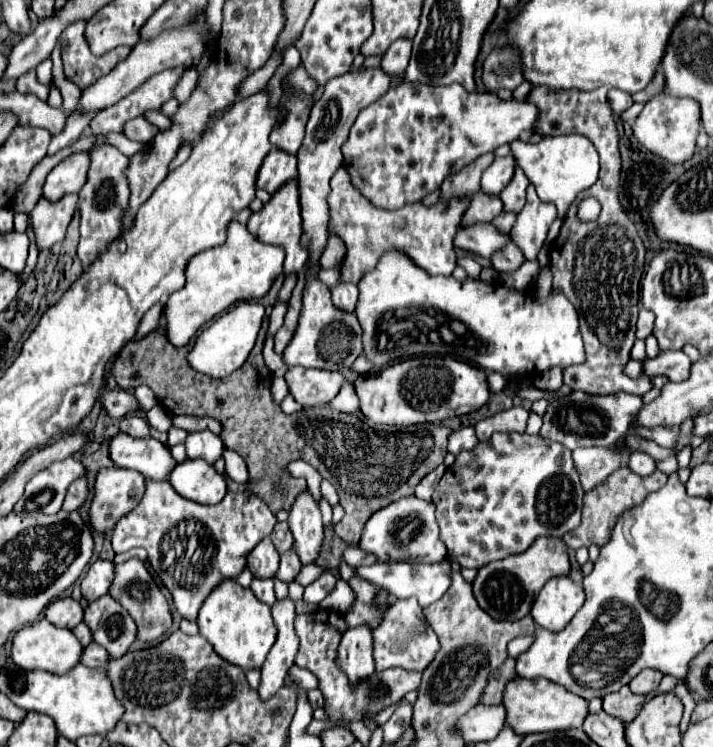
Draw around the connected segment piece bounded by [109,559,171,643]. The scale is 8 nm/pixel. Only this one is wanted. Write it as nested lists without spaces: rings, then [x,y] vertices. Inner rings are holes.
[[[129,559],[121,565],[115,565],[115,579],[109,587],[109,595],[119,601],[129,615],[133,617],[135,625],[137,625],[137,639],[139,641],[159,641],[163,637],[163,633],[171,627],[171,611],[169,611],[169,603],[163,597],[161,589],[157,587],[157,583],[153,581],[149,567],[139,561],[139,559]]]

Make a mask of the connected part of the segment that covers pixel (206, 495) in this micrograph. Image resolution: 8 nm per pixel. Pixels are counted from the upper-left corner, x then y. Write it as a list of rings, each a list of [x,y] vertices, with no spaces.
[[[185,459],[183,463],[177,463],[173,473],[169,473],[169,483],[181,497],[203,505],[215,505],[227,493],[225,477],[201,459]]]

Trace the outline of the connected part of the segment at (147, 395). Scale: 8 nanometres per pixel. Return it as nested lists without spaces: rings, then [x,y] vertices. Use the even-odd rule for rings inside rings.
[[[141,385],[141,387],[137,387],[135,389],[135,397],[139,399],[139,403],[141,403],[141,407],[143,409],[151,409],[151,407],[155,407],[157,405],[157,395],[147,387],[147,385]]]

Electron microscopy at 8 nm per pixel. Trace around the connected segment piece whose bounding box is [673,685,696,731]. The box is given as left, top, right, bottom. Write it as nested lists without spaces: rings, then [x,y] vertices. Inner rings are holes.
[[[678,685],[673,692],[681,699],[684,705],[684,713],[680,722],[680,728],[686,728],[686,731],[690,724],[691,714],[696,706],[692,693],[685,685]]]

